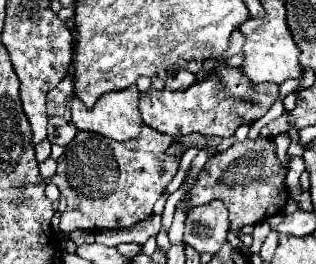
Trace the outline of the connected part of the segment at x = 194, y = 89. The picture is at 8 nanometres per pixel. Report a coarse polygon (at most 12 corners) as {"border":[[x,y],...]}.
{"border":[[220,62],[182,92],[140,92],[162,134],[230,138],[262,118],[276,84]]}

